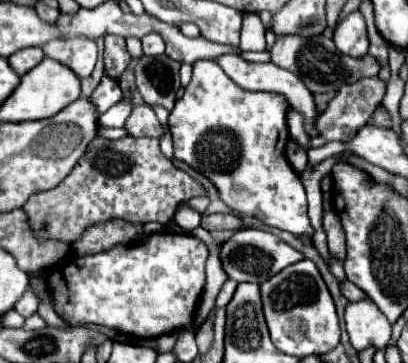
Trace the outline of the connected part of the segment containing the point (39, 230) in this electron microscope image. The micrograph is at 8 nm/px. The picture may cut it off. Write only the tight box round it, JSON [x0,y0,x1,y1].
[24,135,204,243]

